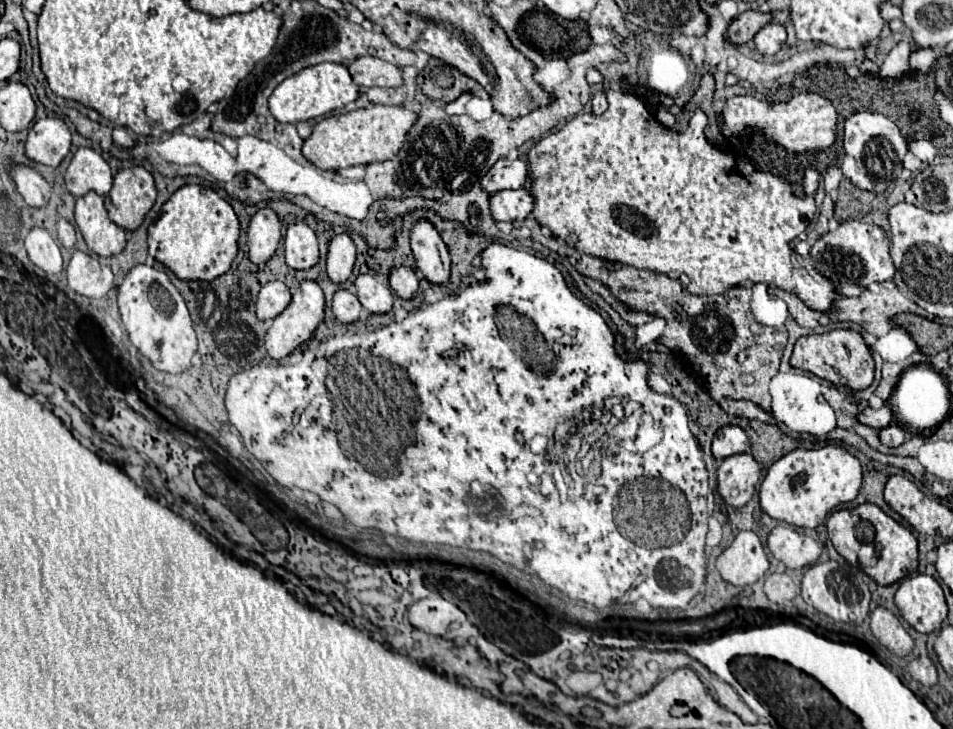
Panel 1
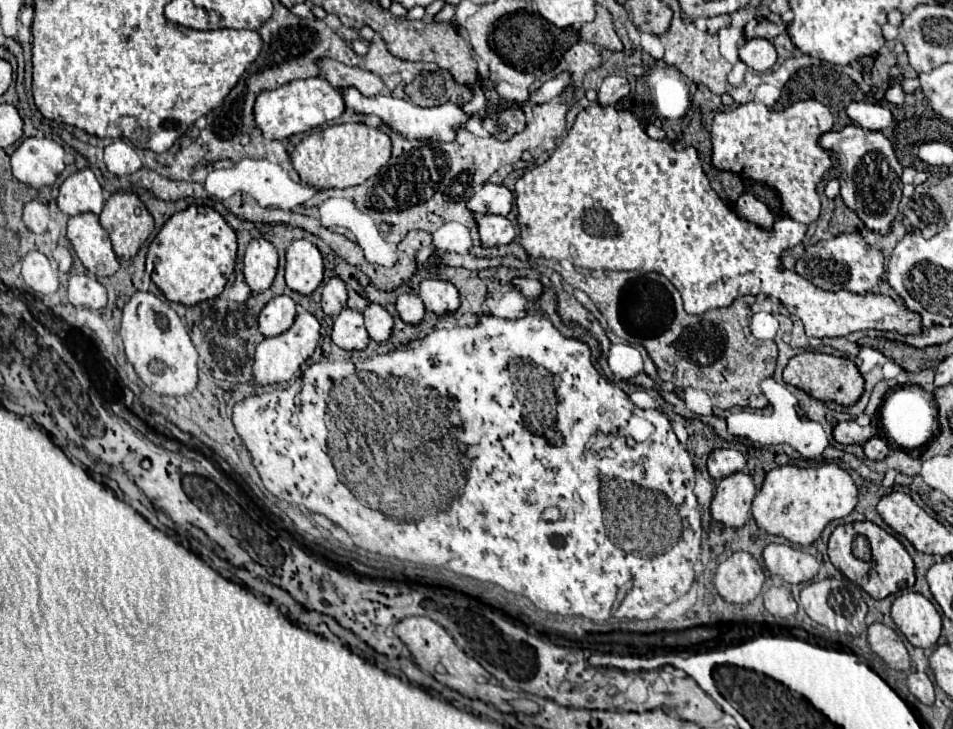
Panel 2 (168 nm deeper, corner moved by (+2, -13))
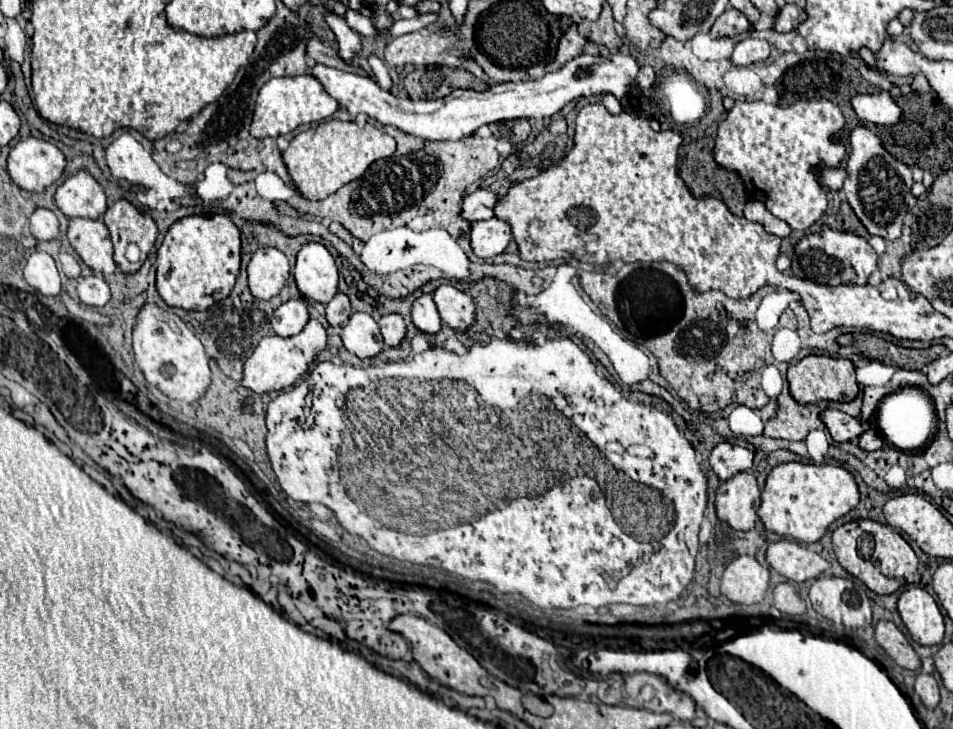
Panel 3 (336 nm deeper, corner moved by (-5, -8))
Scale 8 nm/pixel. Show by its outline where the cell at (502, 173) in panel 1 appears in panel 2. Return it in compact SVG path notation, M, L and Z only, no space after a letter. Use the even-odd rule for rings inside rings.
M486 183L480 191L476 191L466 207L472 213L484 213L484 215L508 215L512 209L512 193L504 185Z

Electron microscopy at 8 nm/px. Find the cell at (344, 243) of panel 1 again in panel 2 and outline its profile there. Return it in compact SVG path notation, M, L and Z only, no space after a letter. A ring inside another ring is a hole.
M332 277L324 289L322 289L322 311L330 317L336 317L344 307L346 307L346 285L342 279L338 277Z

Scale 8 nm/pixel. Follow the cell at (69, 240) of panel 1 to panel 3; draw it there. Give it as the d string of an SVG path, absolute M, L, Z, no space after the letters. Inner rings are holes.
M61 252L61 254L59 254L59 260L61 260L63 272L65 272L67 278L79 278L79 274L81 274L81 266L79 266L77 258L73 258L73 256L67 254L67 252Z

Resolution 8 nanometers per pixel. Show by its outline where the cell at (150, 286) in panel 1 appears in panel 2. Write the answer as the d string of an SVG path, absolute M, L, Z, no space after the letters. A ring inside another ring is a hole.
M138 291L122 311L120 335L124 341L126 357L134 371L152 391L170 397L184 397L196 389L198 383L198 351L186 333L180 317L168 307L166 301L152 293Z

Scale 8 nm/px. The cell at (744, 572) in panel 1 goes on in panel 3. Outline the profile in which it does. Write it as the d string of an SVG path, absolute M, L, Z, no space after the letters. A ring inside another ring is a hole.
M739 556L735 558L721 576L721 592L735 604L755 604L761 602L765 590L769 586L769 568L761 566L753 556Z

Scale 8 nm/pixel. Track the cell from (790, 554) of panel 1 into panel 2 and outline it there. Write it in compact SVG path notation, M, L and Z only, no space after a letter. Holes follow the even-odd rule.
M768 545L762 557L766 569L772 575L780 575L790 585L798 585L814 579L820 569L820 563L814 555L788 545Z

